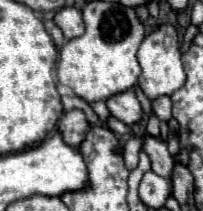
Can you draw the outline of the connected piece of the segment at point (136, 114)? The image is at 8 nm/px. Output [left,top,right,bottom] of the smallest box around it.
[106,90,142,124]

